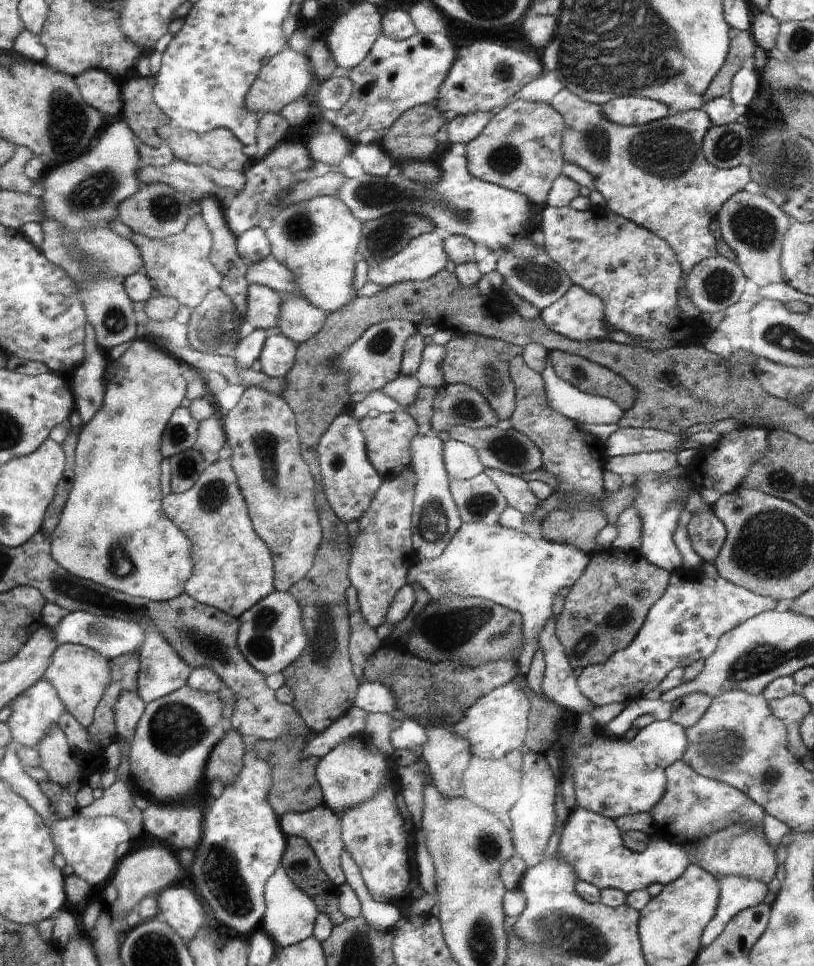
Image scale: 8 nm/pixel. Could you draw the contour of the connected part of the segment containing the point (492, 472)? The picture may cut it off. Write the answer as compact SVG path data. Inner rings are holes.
M485 468L484 473L492 478L492 482L500 488L500 492L510 507L520 511L524 516L536 512L540 501L530 491L528 481L517 475L502 473L494 468Z

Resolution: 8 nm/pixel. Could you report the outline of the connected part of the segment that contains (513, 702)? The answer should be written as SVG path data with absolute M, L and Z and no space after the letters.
M526 678L524 690L520 688L520 682L513 679L496 688L488 695L476 700L460 723L452 725L452 732L456 736L462 736L471 744L471 751L476 757L484 760L504 760L512 752L525 749L527 730L530 727L531 700L526 696Z

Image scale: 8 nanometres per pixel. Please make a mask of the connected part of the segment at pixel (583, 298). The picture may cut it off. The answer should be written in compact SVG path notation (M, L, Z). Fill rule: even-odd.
M571 285L561 298L541 311L541 318L553 332L571 340L605 340L610 336L610 328L604 322L604 301L584 290L582 286Z

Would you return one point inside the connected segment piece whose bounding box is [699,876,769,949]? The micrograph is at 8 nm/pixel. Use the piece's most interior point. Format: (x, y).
(736, 893)

